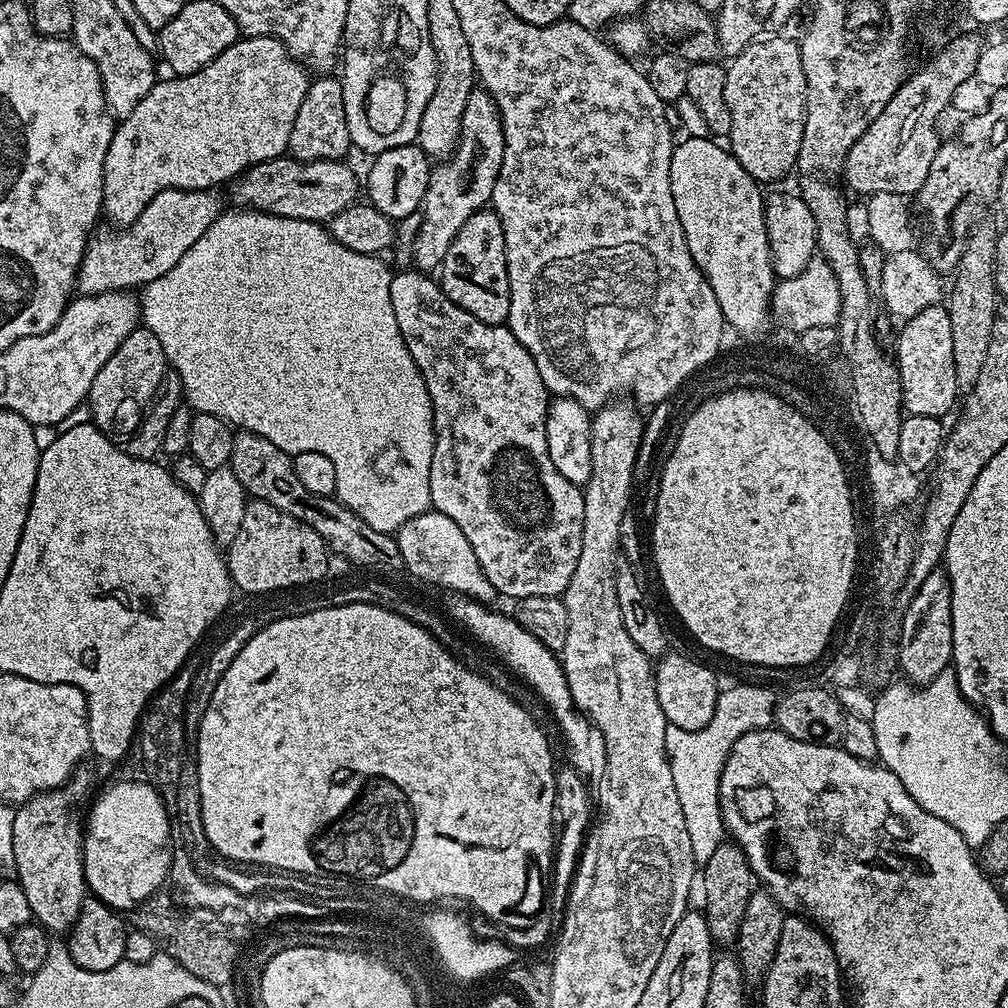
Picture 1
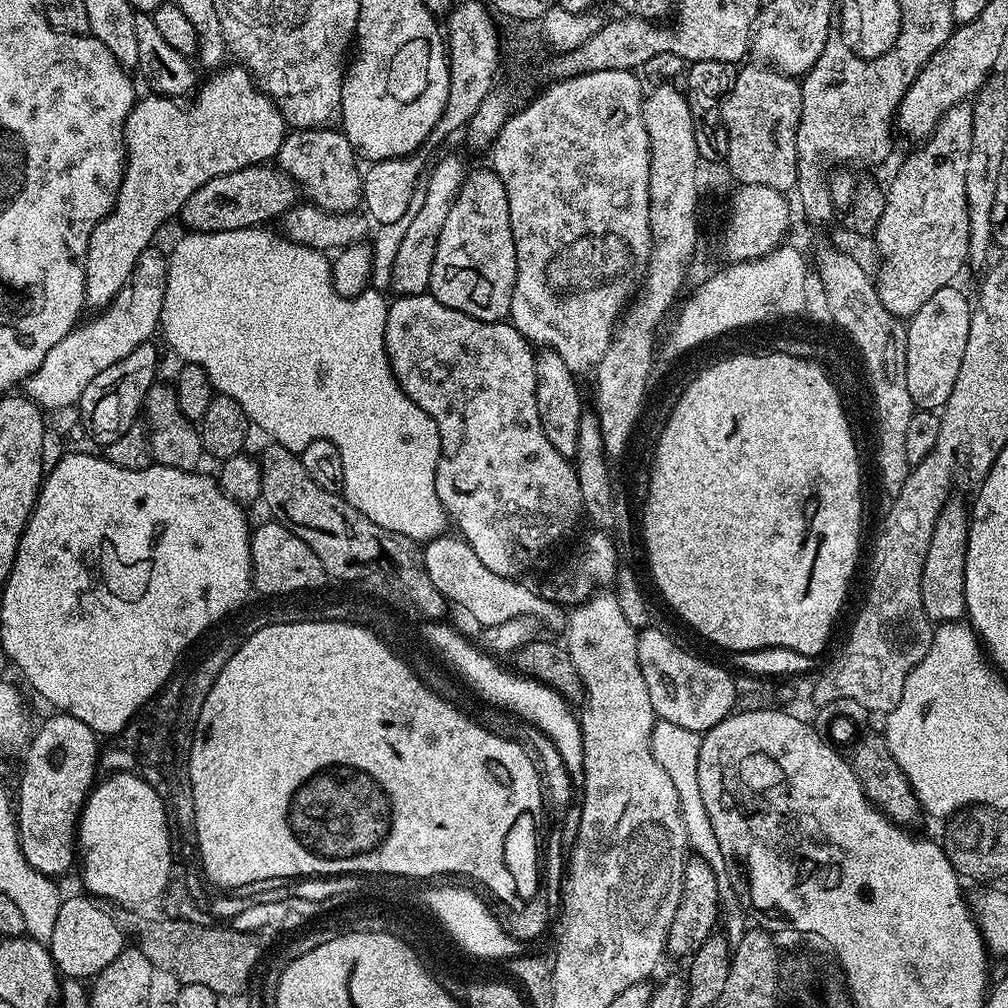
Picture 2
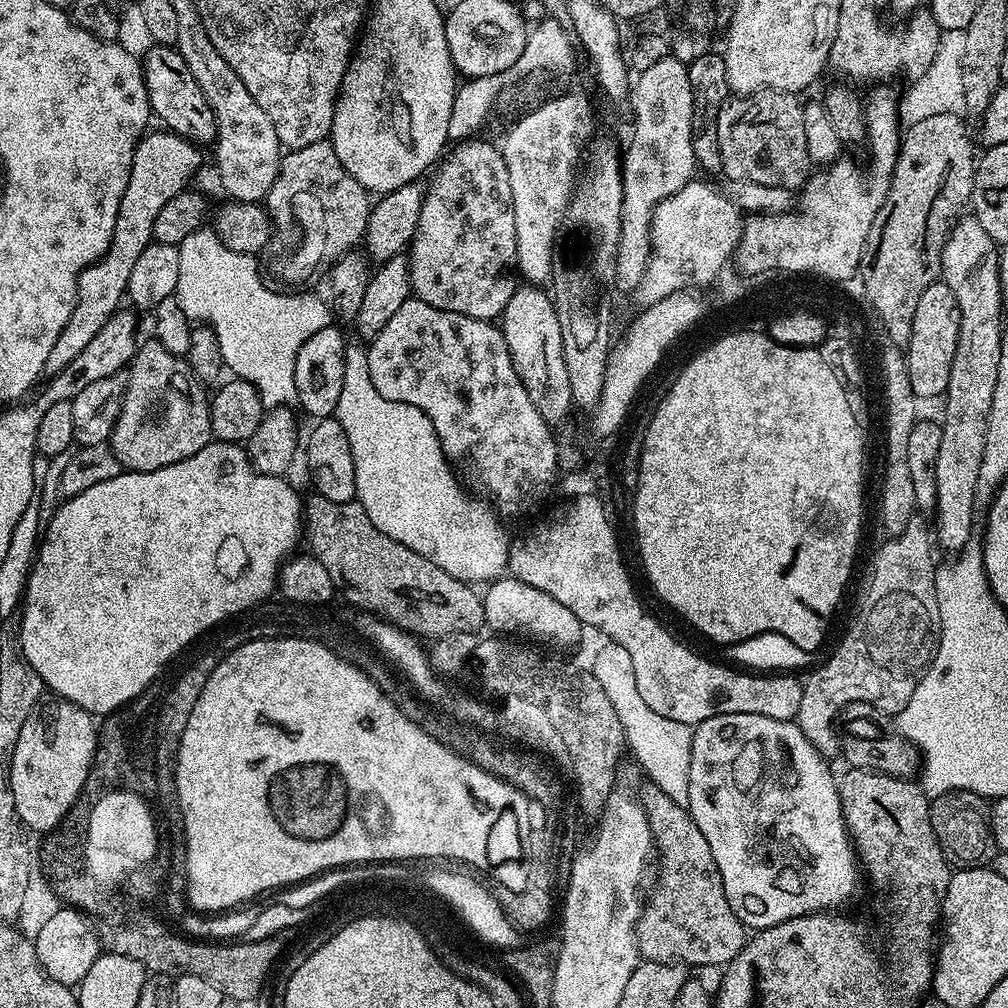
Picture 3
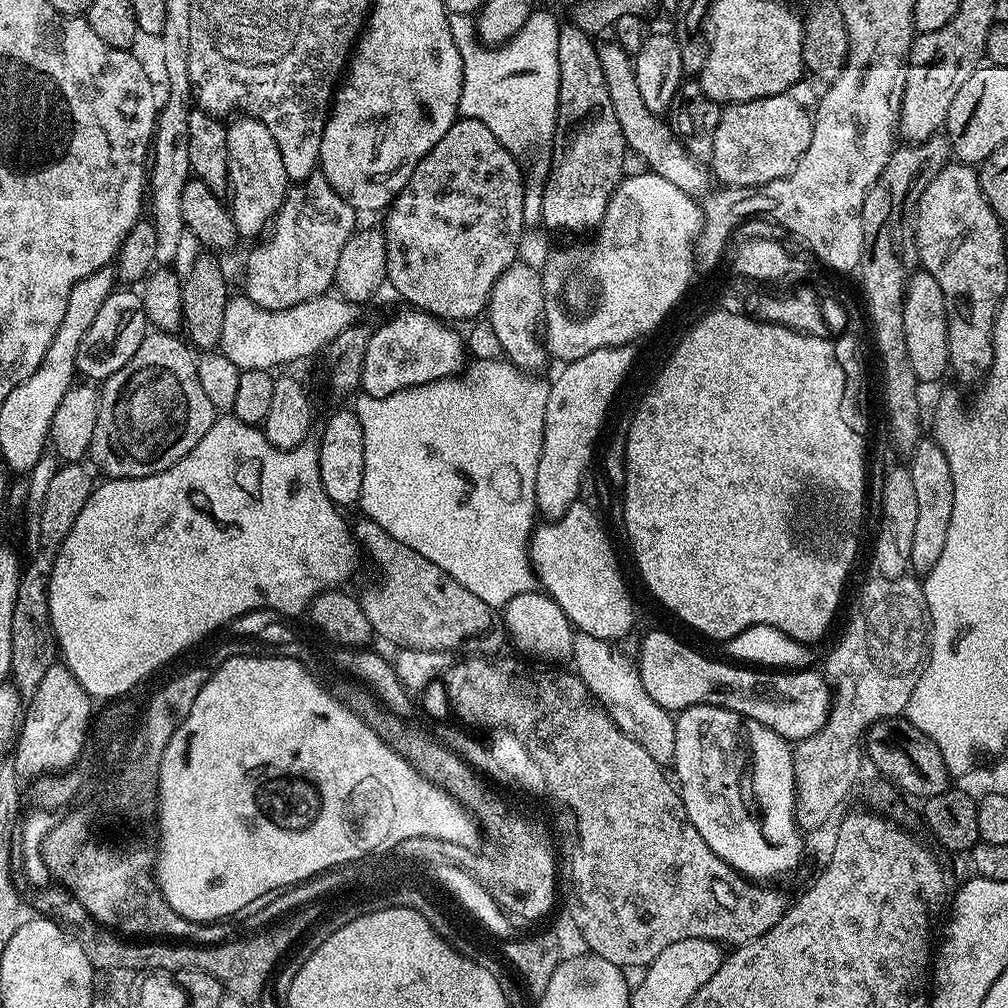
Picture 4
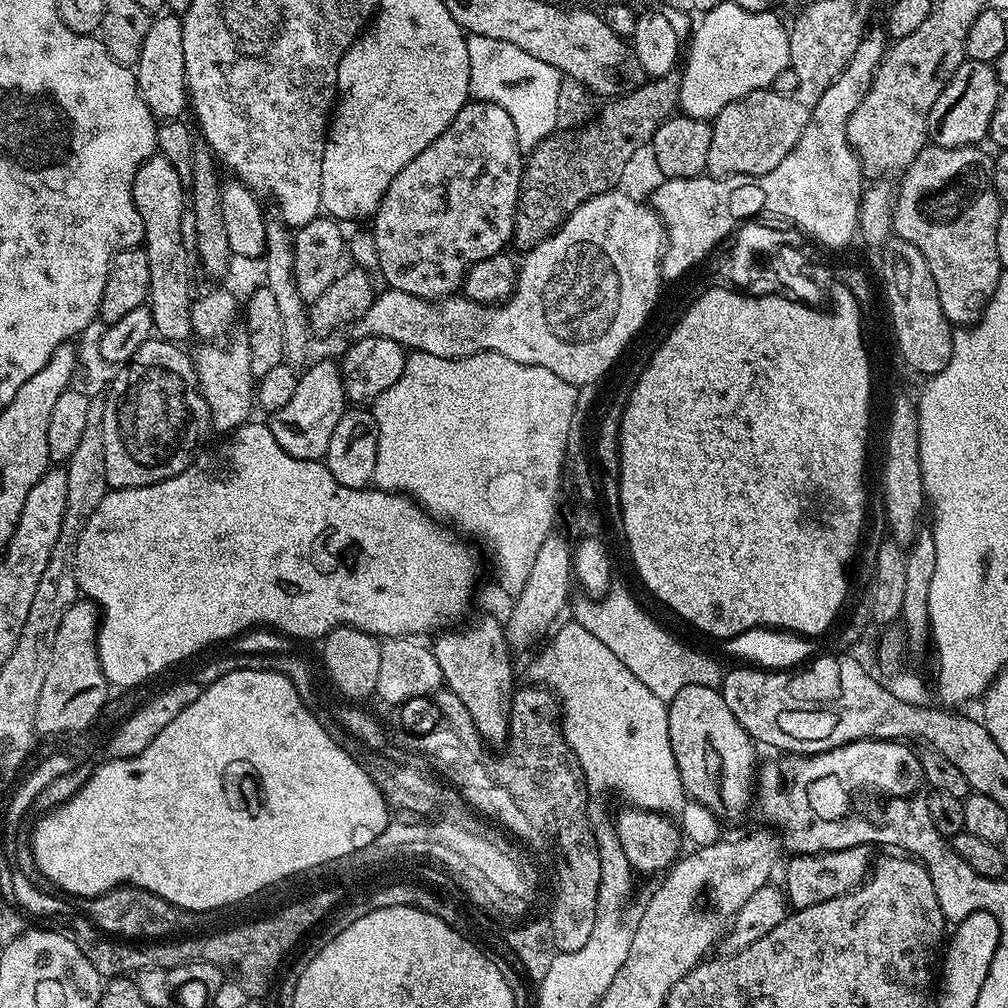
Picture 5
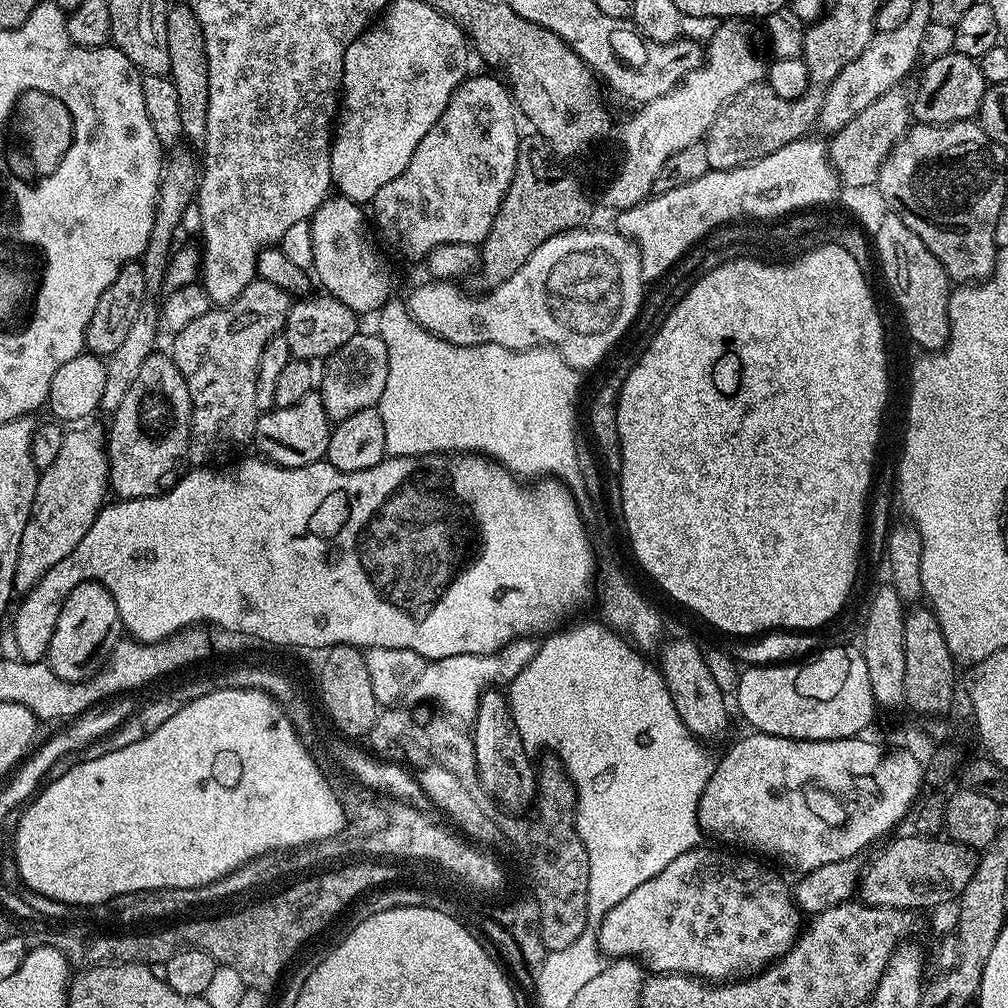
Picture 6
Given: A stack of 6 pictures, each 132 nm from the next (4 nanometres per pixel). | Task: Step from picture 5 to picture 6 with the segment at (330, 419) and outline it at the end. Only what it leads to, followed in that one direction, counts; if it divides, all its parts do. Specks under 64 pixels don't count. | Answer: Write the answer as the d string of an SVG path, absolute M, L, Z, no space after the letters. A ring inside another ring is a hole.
M313 390L294 406L285 408L273 407L270 412L260 412L256 418L256 438L254 448L257 448L263 459L283 468L297 468L321 463L327 457L328 443L334 424L328 419L322 406L319 391Z

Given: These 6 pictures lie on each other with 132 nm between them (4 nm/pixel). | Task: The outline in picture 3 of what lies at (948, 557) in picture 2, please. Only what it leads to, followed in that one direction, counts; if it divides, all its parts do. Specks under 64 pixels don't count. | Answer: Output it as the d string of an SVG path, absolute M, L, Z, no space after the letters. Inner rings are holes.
M965 215L953 224L942 250L940 274L942 283L950 286L954 299L958 301L960 329L954 362L950 362L950 382L942 397L944 416L942 443L936 463L938 494L934 509L934 540L951 554L959 554L969 547L972 523L976 520L976 487L986 450L994 386L998 386L998 362L1002 362L1000 307L1006 302L1000 293L998 245L986 230L982 230L975 215Z

